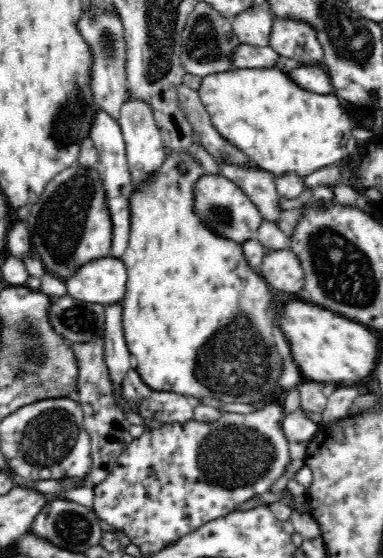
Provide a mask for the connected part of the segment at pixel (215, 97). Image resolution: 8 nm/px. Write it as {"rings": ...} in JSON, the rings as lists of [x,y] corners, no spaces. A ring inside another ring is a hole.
{"rings":[[[233,68],[202,79],[198,95],[217,133],[241,149],[251,161],[276,176],[295,173],[302,178],[323,167],[338,163],[347,155],[351,121],[335,95],[315,95],[295,85],[289,75],[275,68]]]}

